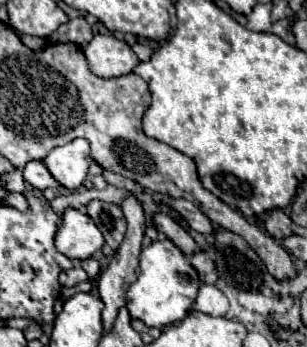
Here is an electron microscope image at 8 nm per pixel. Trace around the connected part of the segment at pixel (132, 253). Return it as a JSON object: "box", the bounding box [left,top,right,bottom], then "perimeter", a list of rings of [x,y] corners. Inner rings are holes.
{"box":[98,196,144,330],"perimeter":[[[126,196],[122,200],[122,212],[128,220],[128,230],[126,230],[126,238],[122,242],[122,246],[118,248],[118,252],[114,254],[114,258],[110,260],[110,266],[100,274],[98,278],[98,290],[100,290],[100,298],[104,302],[104,310],[102,310],[102,322],[104,322],[104,330],[112,330],[114,320],[118,316],[118,310],[122,306],[126,306],[126,292],[128,286],[136,280],[136,266],[138,266],[138,256],[142,250],[142,238],[144,238],[144,210],[142,210],[142,202],[136,196]]]}

